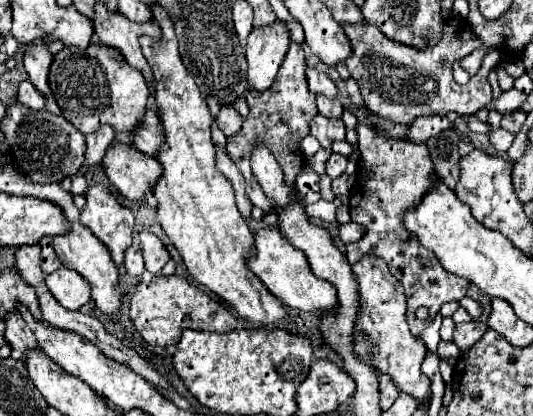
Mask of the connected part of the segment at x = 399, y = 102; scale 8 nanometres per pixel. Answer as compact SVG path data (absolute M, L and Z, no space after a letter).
M459 16L449 18L443 26L441 40L435 46L423 50L395 42L387 38L379 28L367 22L343 24L343 30L351 40L351 56L347 58L345 64L351 76L361 86L359 90L363 104L383 120L407 126L415 120L415 116L431 116L431 114L443 116L447 112L467 116L475 114L479 108L487 106L493 100L493 90L487 80L487 74L493 66L501 64L501 52L495 48L487 50L487 58L483 60L479 72L465 86L453 82L453 72L451 72L453 62L477 48L483 48L483 42L479 40L479 36L475 36L465 18Z

